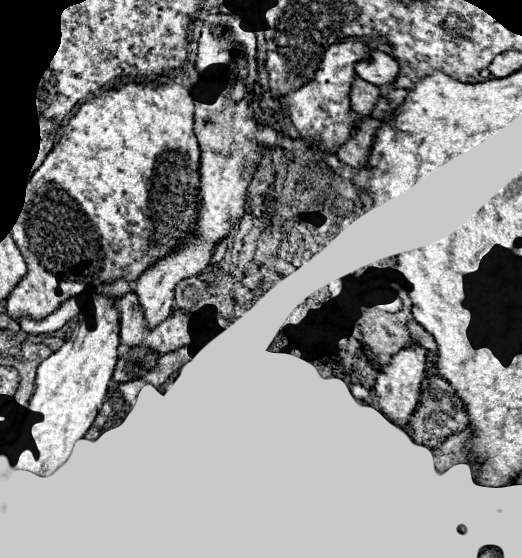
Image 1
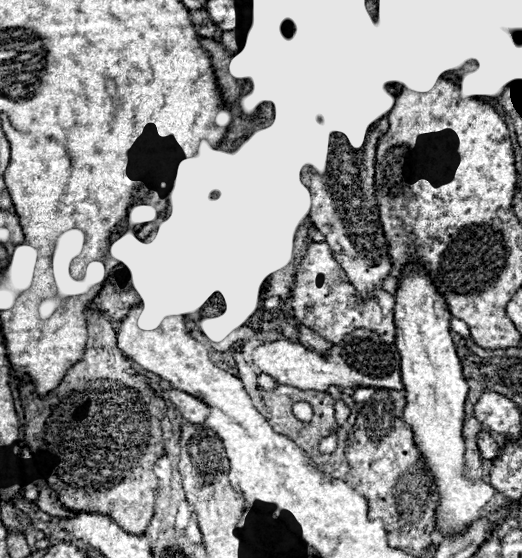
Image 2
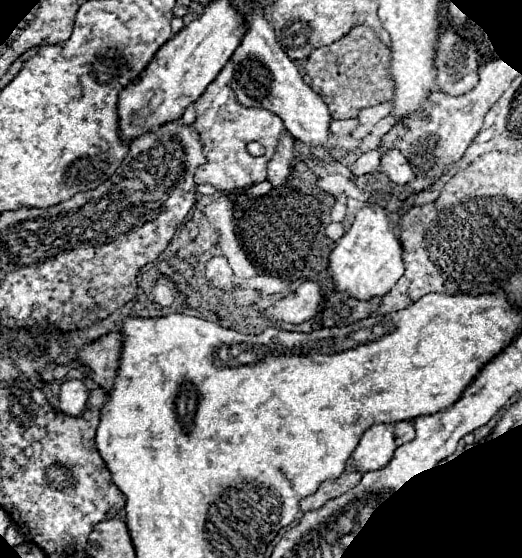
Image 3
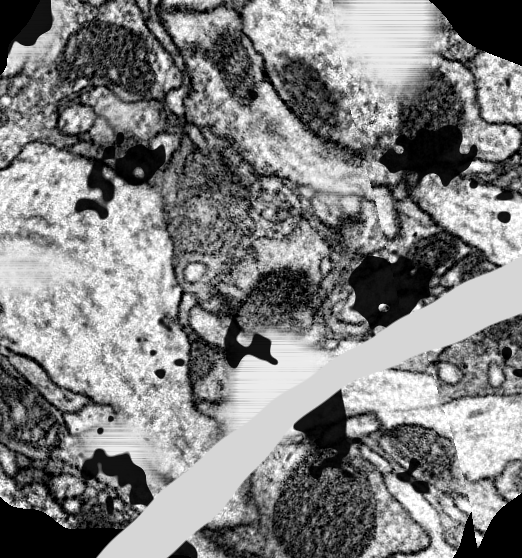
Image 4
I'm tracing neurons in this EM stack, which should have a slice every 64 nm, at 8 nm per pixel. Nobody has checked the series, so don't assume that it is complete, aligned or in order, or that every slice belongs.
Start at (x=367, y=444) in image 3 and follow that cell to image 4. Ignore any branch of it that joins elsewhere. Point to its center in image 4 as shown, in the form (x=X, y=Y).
(x=91, y=416)

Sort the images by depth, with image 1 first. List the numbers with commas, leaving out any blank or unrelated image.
1, 4, 2, 3

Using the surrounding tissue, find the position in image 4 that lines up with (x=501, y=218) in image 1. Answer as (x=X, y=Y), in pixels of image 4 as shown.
(x=52, y=248)

